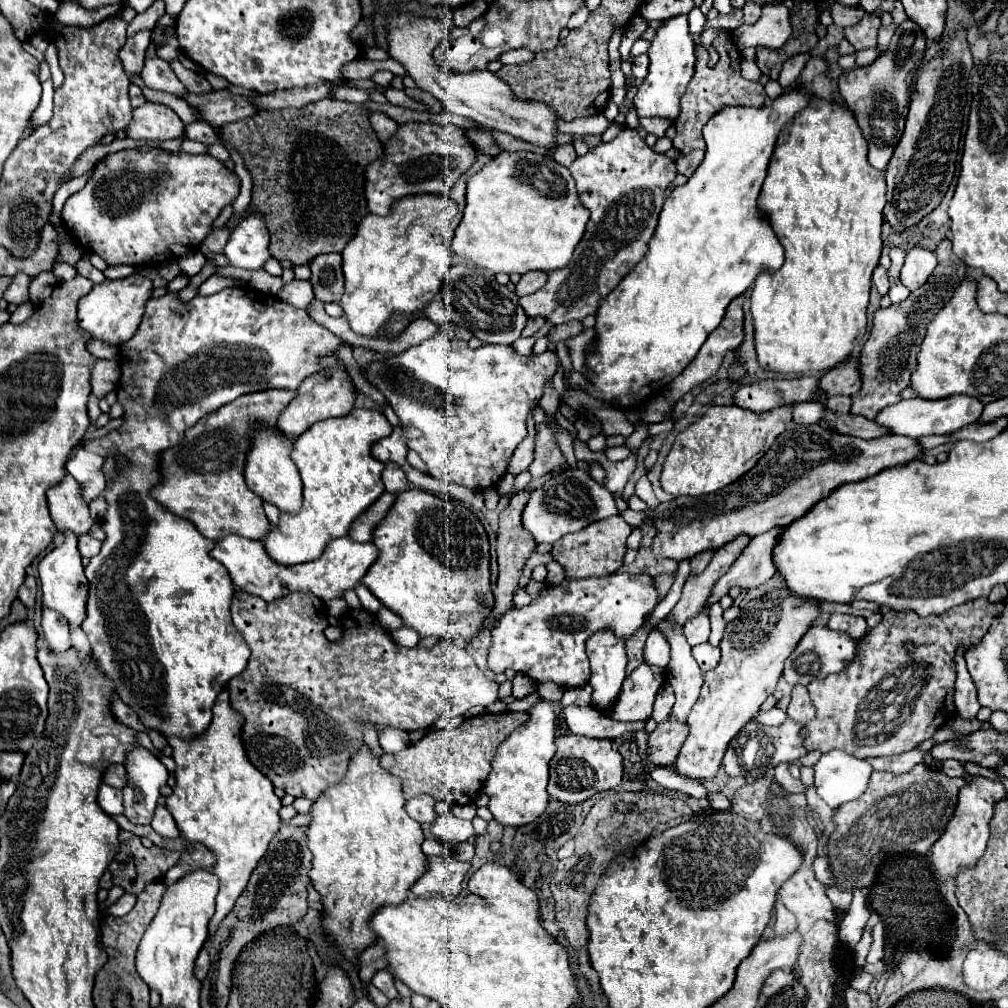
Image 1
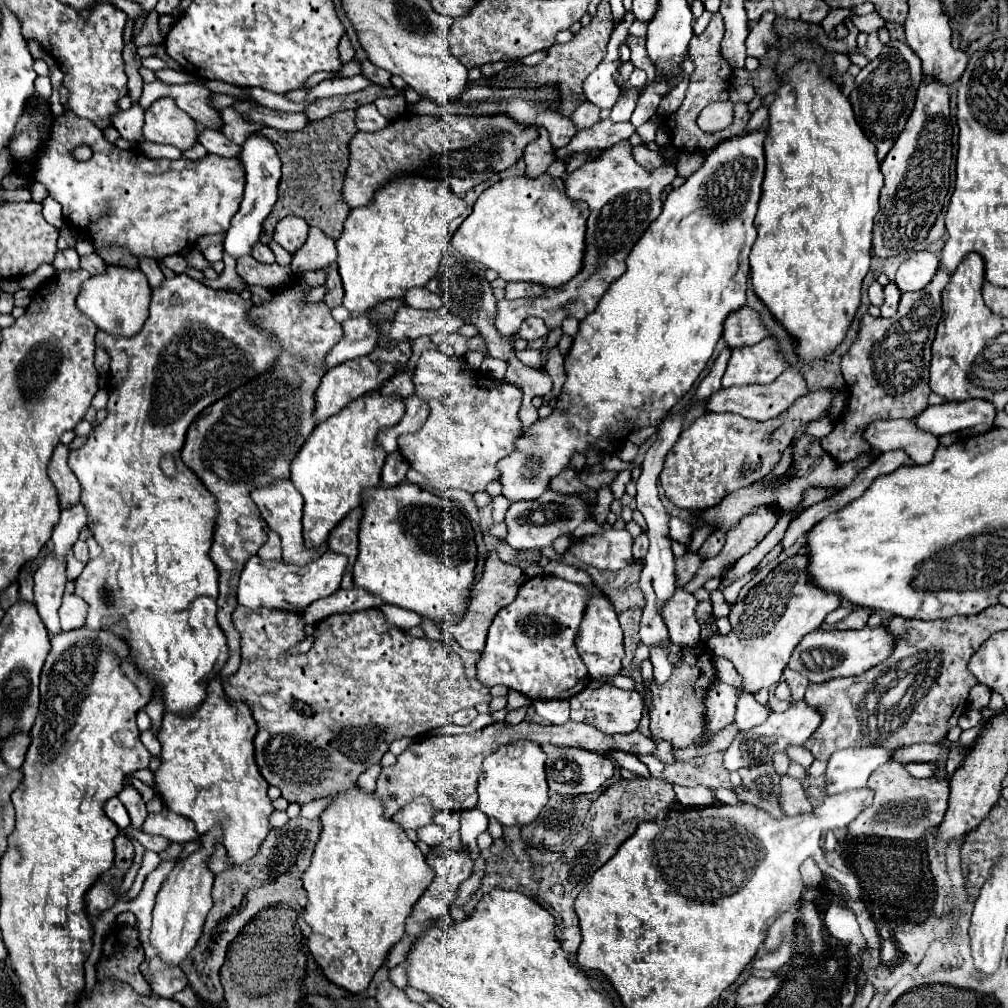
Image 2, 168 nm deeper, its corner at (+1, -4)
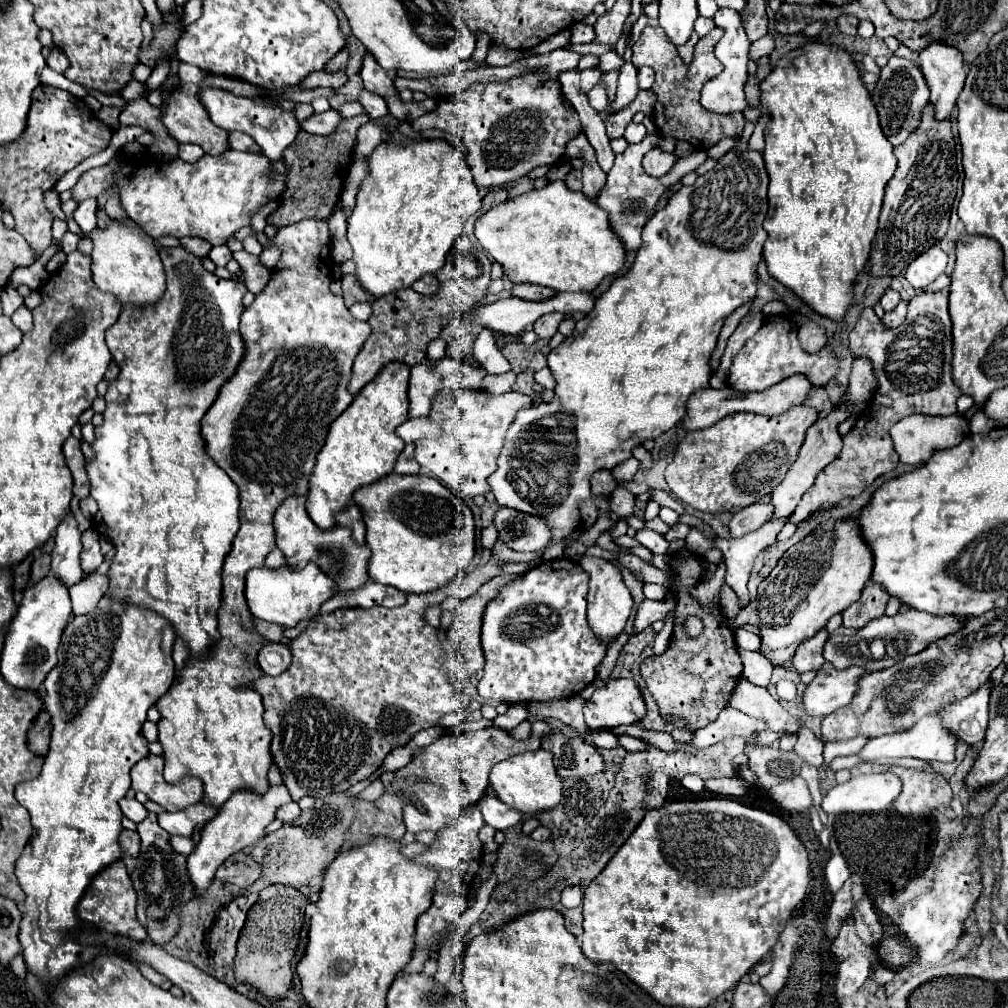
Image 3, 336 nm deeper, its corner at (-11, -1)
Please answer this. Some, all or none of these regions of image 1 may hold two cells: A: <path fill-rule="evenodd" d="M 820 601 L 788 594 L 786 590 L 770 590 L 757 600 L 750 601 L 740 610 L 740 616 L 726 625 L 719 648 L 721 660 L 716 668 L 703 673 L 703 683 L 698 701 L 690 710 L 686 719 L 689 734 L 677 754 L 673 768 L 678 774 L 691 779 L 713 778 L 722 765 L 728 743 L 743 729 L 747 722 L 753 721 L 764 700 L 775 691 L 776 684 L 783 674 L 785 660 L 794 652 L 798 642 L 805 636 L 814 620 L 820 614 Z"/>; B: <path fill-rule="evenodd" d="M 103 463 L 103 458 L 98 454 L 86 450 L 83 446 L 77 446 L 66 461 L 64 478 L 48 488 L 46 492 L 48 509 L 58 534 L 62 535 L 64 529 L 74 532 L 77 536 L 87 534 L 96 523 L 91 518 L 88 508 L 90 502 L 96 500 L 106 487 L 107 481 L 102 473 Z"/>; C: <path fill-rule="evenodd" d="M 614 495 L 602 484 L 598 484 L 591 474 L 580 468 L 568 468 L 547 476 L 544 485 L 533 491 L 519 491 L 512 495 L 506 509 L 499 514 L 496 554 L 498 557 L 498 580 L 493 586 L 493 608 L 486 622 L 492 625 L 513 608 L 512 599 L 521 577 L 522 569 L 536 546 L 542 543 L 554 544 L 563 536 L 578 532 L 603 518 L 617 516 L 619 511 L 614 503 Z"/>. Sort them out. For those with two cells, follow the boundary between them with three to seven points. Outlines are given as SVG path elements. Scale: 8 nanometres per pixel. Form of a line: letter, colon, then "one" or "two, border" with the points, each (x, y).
A: one
B: two, border (66, 472), (71, 475), (79, 486), (80, 496), (88, 504)
C: two, border (531, 491), (520, 515), (520, 525), (536, 545)

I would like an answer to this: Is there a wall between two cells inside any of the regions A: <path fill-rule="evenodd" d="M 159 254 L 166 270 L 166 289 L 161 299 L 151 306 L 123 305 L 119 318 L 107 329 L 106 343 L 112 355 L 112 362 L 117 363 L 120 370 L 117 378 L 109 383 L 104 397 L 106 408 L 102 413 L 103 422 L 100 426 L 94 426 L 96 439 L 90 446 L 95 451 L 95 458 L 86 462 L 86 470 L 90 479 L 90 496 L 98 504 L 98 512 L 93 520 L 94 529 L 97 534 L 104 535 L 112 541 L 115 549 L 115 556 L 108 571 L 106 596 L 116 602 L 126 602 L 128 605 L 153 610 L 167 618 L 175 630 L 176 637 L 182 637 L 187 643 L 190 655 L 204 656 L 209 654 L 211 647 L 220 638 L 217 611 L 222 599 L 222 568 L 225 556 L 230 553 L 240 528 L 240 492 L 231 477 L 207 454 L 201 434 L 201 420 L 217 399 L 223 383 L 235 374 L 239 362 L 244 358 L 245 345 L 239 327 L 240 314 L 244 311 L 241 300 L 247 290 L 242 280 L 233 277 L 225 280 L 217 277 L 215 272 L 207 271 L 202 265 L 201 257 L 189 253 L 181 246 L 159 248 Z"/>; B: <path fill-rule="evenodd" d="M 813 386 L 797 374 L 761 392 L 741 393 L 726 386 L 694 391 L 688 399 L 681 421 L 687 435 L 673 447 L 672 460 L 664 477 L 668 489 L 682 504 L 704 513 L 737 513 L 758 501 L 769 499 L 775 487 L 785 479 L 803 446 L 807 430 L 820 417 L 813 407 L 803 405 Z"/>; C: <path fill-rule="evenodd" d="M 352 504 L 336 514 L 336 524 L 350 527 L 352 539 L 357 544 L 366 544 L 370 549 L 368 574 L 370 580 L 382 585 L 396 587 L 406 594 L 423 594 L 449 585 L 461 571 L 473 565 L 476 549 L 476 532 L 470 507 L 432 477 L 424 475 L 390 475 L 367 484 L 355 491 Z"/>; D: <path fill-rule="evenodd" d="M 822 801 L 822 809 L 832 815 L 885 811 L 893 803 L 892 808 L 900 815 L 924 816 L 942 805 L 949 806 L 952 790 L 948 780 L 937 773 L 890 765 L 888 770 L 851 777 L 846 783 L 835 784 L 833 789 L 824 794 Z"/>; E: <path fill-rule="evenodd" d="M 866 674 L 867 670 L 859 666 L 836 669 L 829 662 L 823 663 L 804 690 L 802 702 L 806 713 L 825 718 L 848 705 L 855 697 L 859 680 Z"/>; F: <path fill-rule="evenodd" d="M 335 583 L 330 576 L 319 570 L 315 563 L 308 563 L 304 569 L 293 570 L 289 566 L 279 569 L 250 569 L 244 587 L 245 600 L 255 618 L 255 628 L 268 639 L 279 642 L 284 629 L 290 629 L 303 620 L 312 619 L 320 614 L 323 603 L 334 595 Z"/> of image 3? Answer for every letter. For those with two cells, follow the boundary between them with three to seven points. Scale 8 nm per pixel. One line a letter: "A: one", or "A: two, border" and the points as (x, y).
A: one
B: two, border (802, 404), (791, 406), (774, 415), (752, 411), (731, 412), (705, 428), (688, 432)
C: two, border (352, 503), (359, 507), (363, 515), (365, 526), (364, 541), (366, 543)
D: two, border (888, 770), (901, 783), (900, 793), (893, 802)
E: one
F: two, border (255, 618), (267, 623), (278, 624), (284, 628)

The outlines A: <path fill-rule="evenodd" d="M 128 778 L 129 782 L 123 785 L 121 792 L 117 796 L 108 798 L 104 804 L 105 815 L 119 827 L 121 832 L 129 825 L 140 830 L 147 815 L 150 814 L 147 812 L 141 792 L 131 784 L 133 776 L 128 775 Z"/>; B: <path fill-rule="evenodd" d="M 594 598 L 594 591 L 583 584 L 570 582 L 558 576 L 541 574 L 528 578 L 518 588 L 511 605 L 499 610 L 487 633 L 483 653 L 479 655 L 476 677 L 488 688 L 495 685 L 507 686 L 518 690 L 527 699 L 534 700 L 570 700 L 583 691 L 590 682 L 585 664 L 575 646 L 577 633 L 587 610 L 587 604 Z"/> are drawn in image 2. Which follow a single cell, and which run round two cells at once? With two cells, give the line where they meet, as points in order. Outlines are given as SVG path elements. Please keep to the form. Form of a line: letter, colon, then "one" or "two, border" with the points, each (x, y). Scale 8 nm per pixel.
A: two, border (117, 796), (128, 813), (131, 824)
B: one

